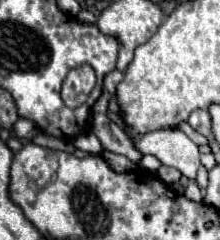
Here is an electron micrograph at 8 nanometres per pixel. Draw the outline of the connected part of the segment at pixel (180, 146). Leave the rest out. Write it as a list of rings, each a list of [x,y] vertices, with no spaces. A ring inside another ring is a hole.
[[[161,129],[135,137],[135,147],[143,153],[155,155],[163,165],[175,165],[185,177],[185,197],[191,201],[203,201],[201,189],[195,181],[199,169],[199,147],[179,129]]]

